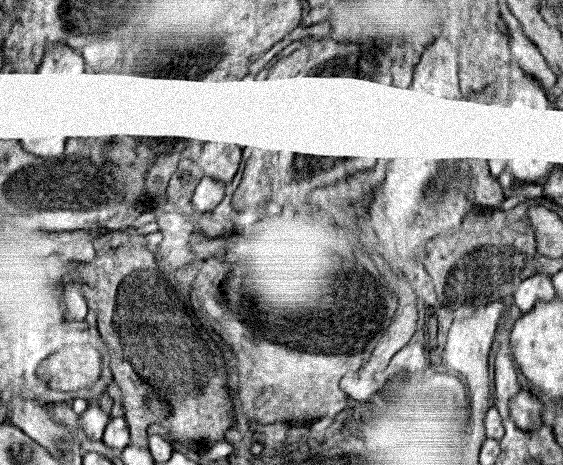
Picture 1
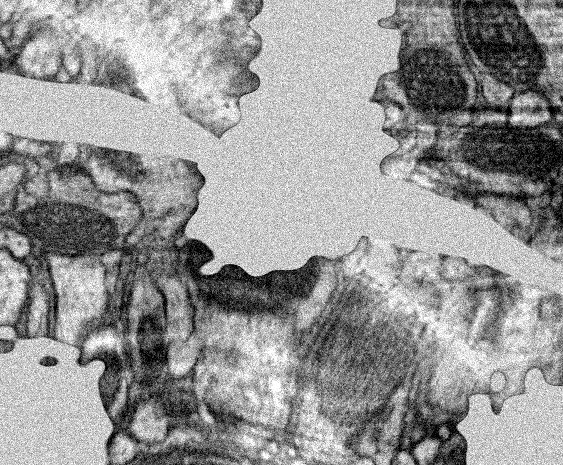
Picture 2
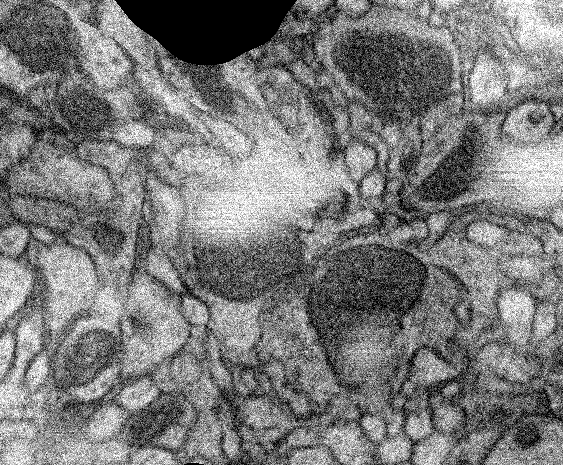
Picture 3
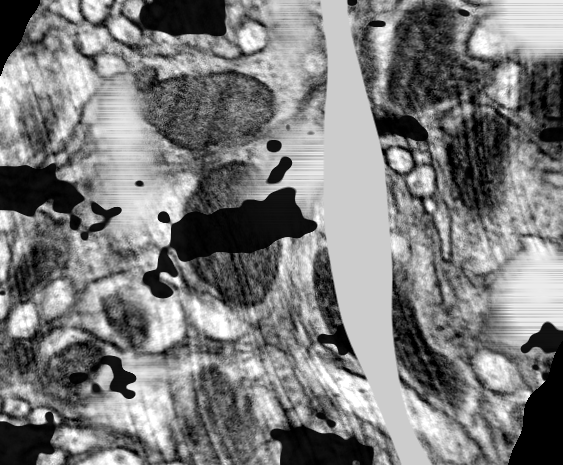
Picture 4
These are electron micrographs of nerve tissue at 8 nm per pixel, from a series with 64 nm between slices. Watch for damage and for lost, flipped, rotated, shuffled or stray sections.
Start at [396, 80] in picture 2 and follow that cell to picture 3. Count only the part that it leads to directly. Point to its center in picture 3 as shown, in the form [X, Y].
[390, 57]

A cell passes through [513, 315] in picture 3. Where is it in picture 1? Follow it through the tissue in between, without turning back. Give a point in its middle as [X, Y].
[74, 303]

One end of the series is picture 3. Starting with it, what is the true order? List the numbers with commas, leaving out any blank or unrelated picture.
3, 4, 1, 2

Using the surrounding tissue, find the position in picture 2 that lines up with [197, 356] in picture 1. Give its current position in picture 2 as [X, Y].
[327, 369]

